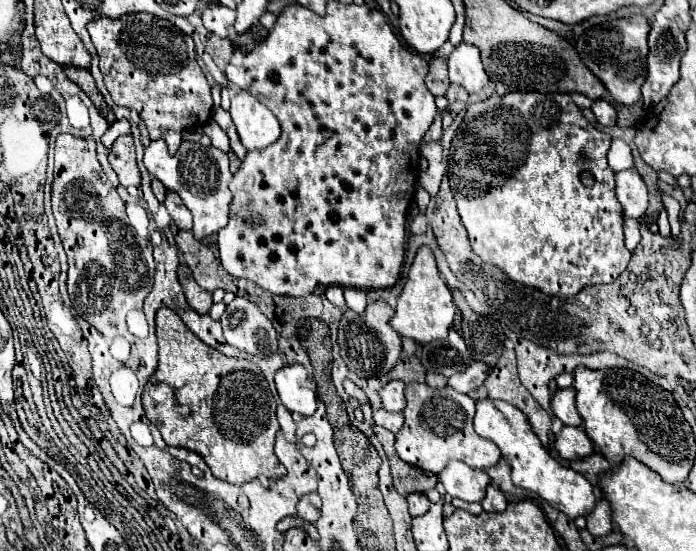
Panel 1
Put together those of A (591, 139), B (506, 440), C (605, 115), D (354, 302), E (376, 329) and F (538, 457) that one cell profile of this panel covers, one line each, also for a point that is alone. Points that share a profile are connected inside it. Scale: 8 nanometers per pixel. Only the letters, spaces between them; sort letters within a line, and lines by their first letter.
A
B F
C
D
E

